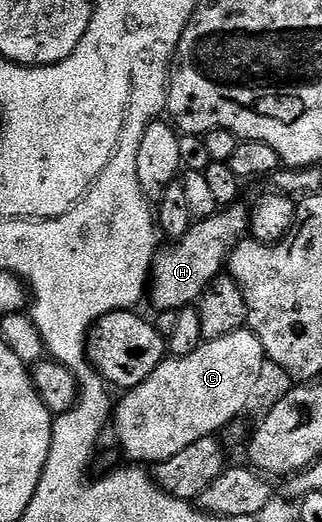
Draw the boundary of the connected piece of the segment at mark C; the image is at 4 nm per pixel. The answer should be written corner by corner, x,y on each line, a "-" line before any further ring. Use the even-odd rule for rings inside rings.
244,326
237,329
233,334
225,334
225,338
220,340
209,340
203,342
197,350
188,356
176,356
174,358
164,359
161,366
157,366
157,370
153,370
153,374
149,374
149,378
145,378
145,382
141,382
137,387
130,389
126,393
127,396
123,401
118,401
117,407
113,412
113,429
119,435
119,444
123,447
123,452
128,456
128,461
138,462
143,466
154,466
165,462
165,458
173,458
173,454
181,454
181,450
186,450
187,447
193,446
193,442
201,442
201,438
206,436
215,436
222,433
232,422
238,421
239,416
247,408
247,403
251,400
251,395
255,392
255,387
259,384
259,379
263,376
263,364
265,365
265,357
261,342
255,336
250,328

